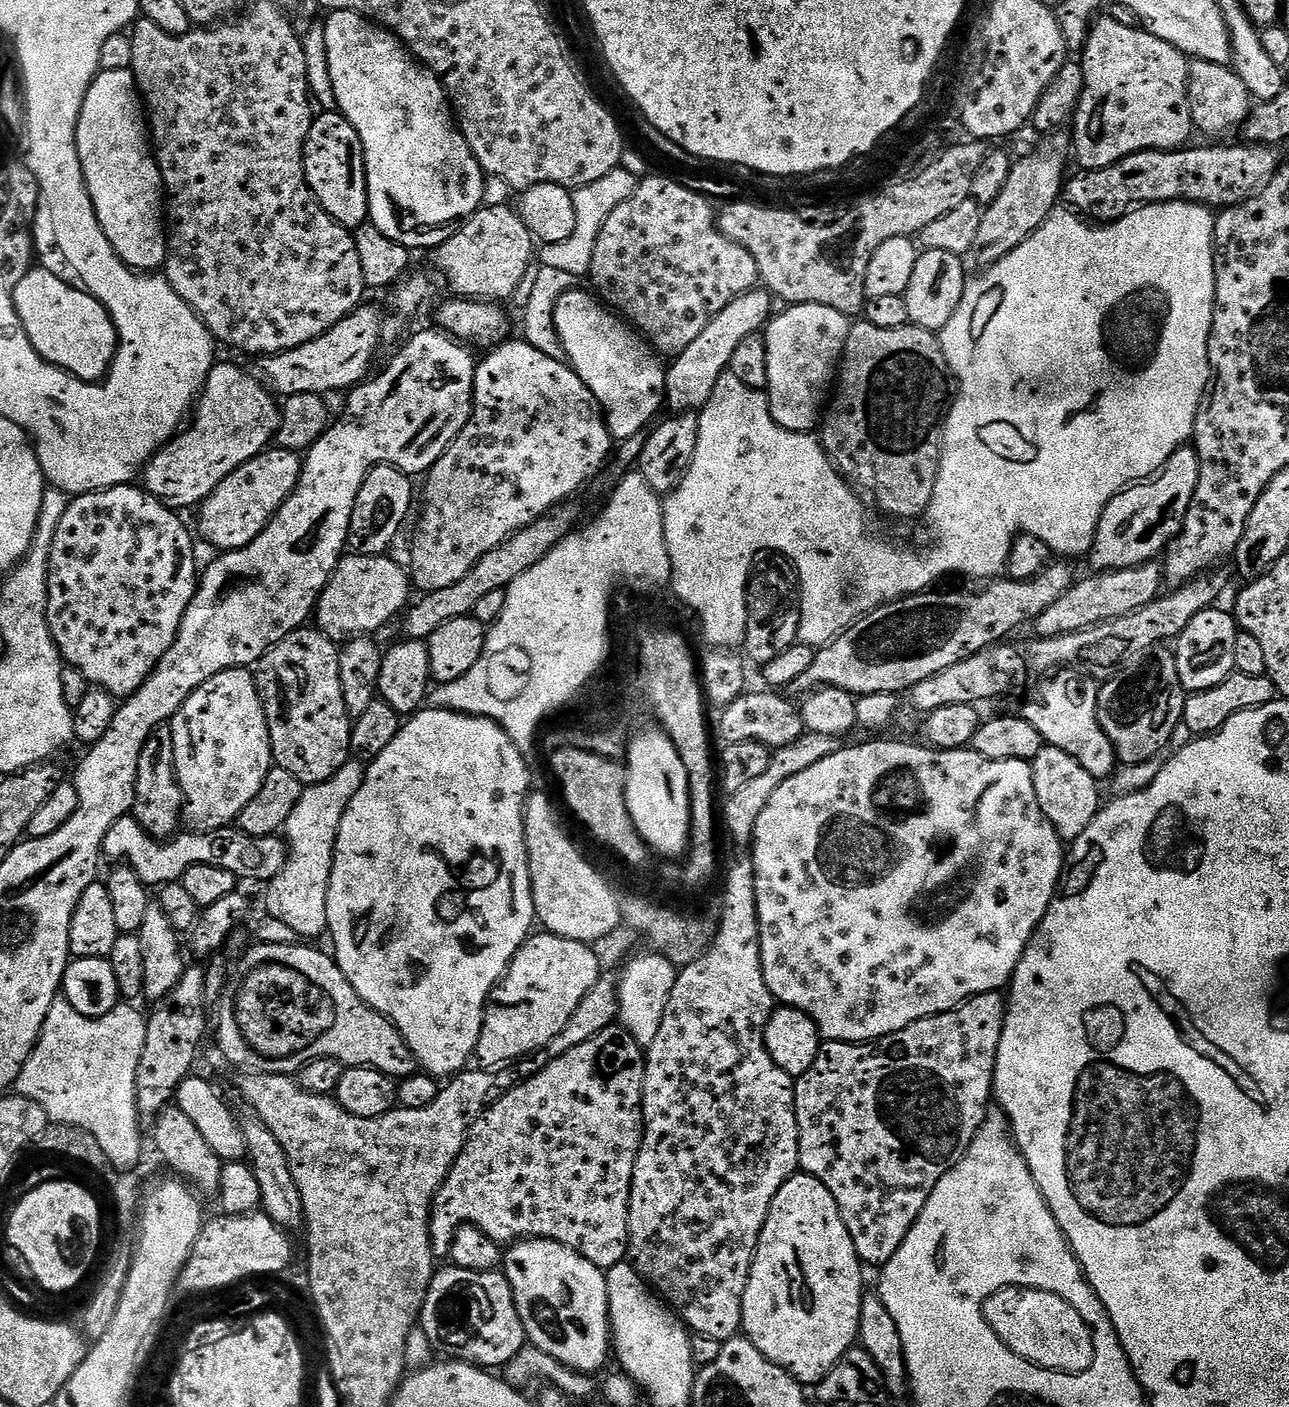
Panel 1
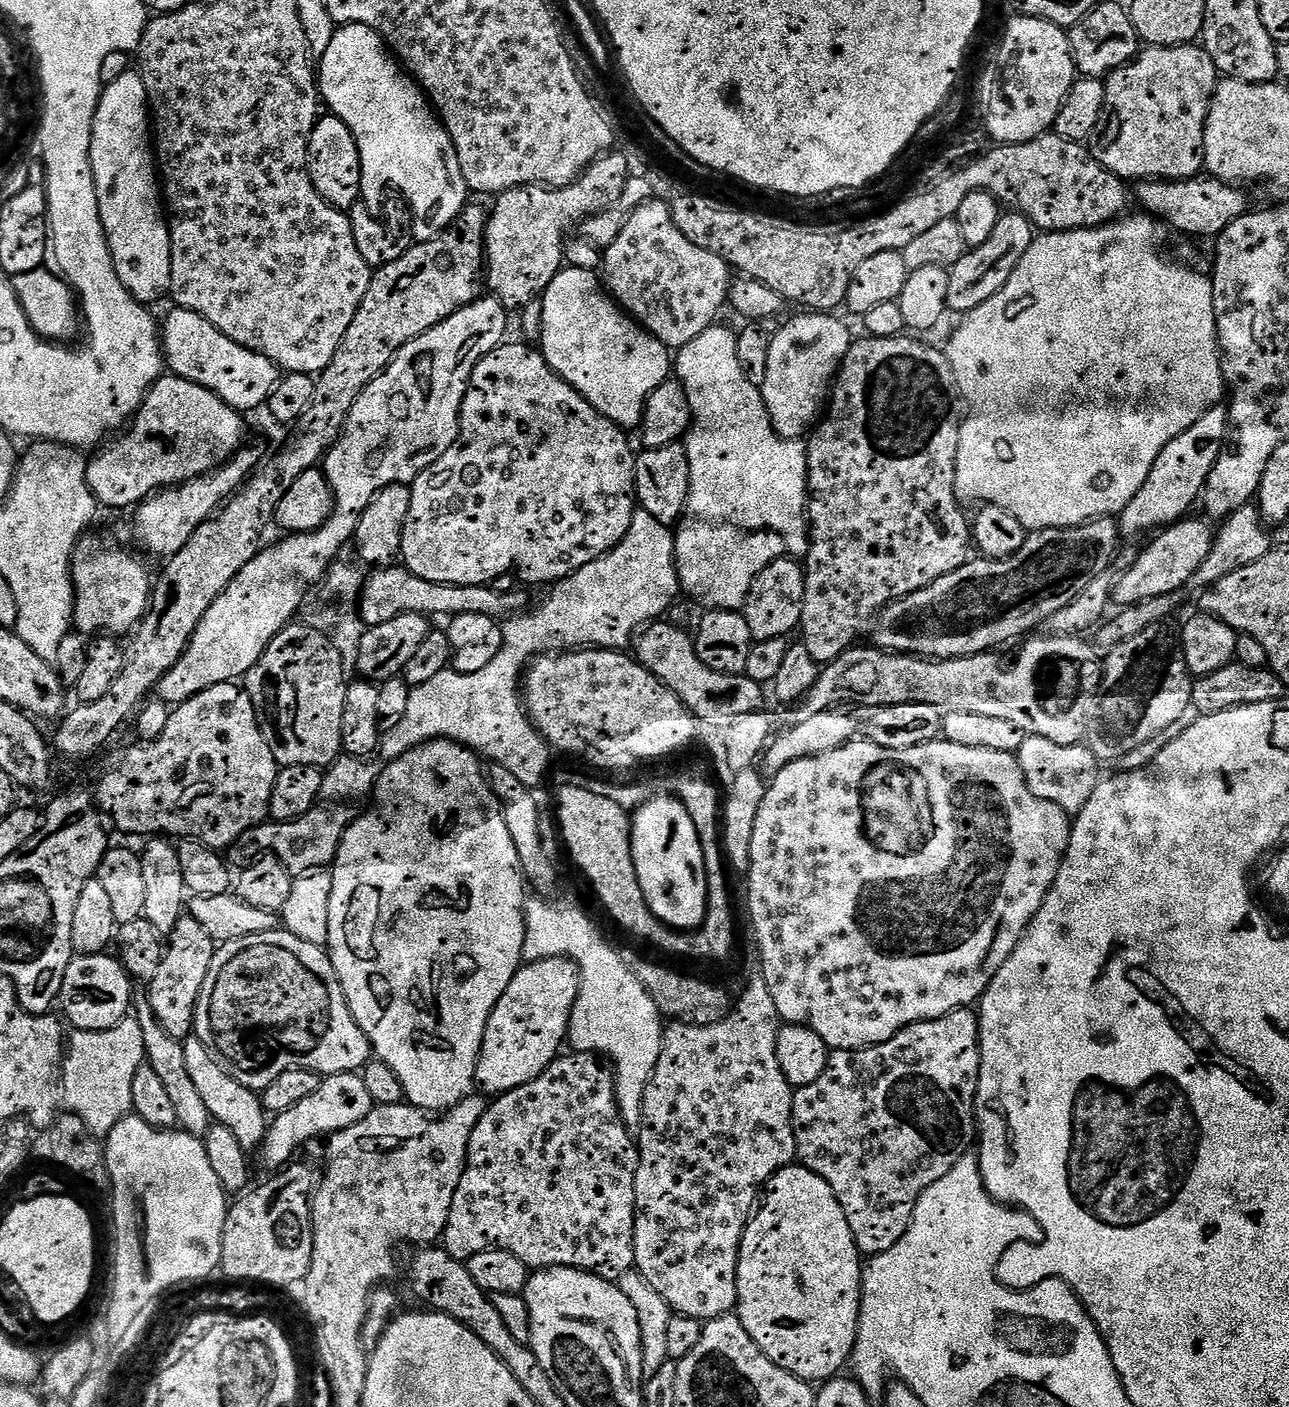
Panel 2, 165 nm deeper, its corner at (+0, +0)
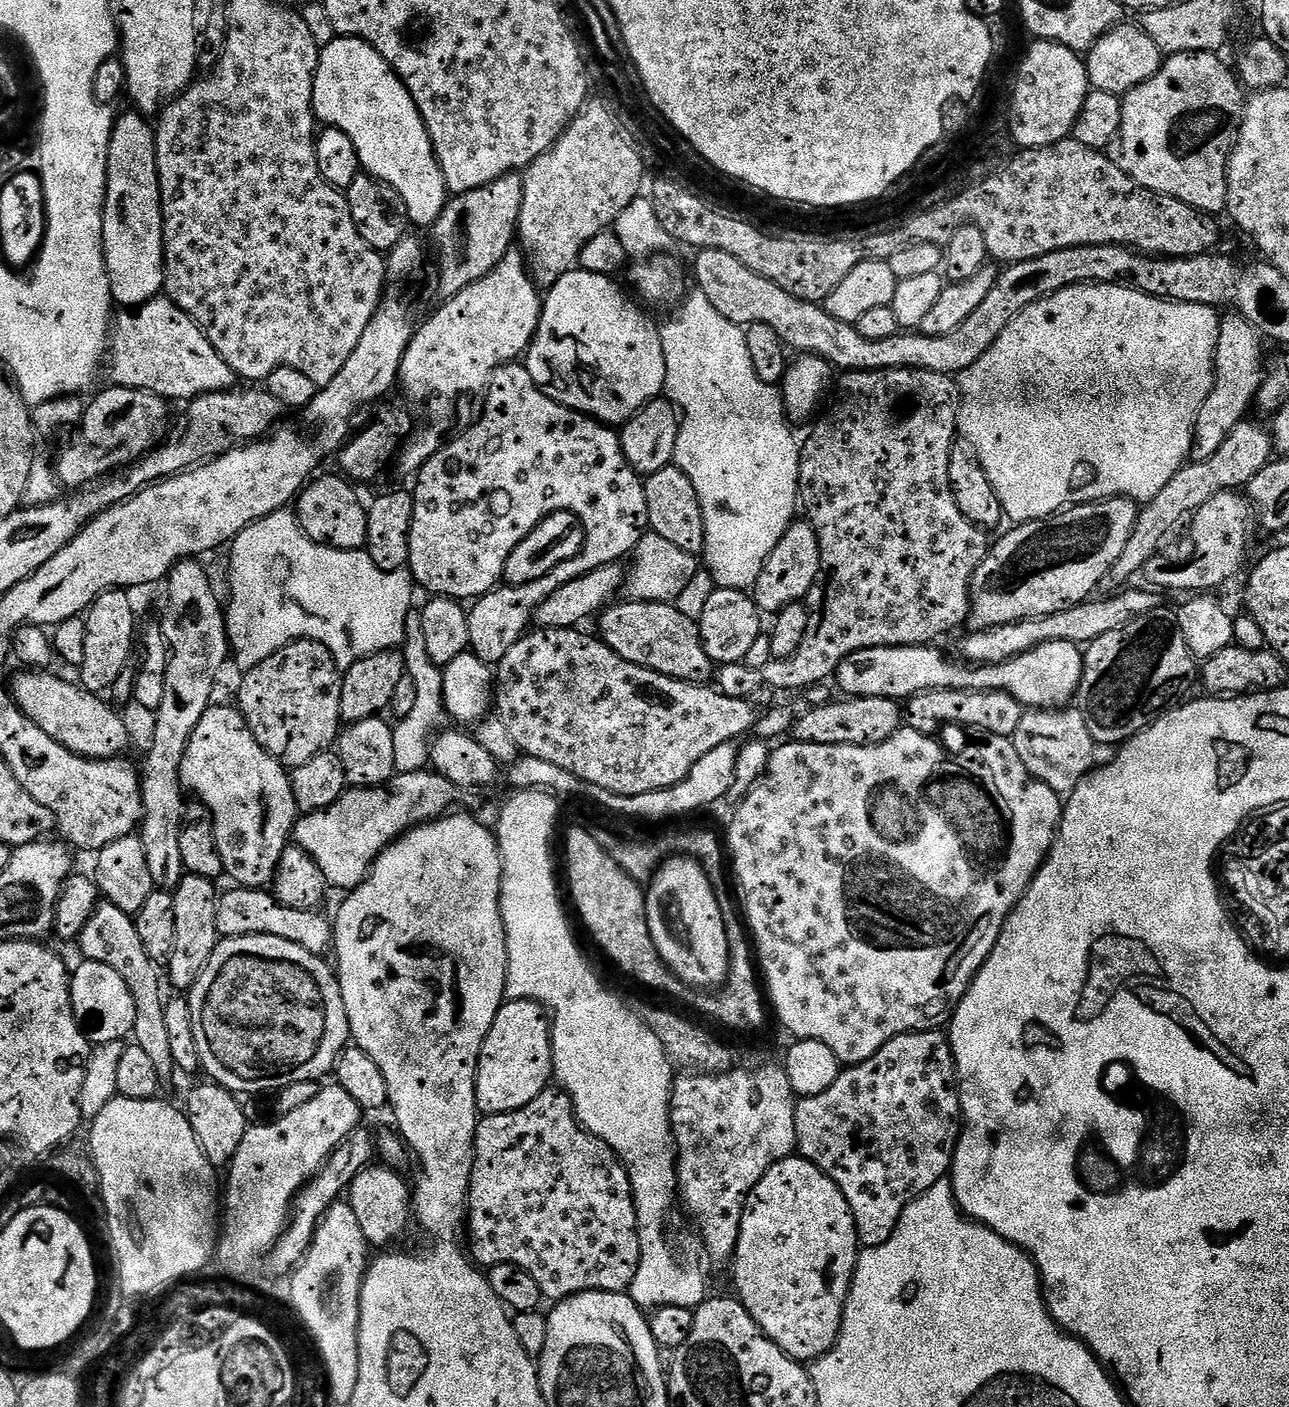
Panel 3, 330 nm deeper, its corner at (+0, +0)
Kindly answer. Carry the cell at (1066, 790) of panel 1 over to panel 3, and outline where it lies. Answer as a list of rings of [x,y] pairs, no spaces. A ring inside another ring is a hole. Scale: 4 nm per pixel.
[[[1072,706],[1063,710],[1025,711],[1022,722],[1018,722],[1018,730],[1014,730],[1010,739],[1026,770],[1061,794],[1071,794],[1097,763],[1098,745],[1086,726],[1083,712]]]

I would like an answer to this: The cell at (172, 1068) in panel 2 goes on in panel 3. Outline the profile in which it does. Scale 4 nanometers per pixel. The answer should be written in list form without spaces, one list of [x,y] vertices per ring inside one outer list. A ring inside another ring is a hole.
[[[102,902],[94,910],[90,922],[86,922],[78,947],[84,960],[102,962],[118,970],[118,974],[122,974],[122,982],[130,986],[130,994],[134,994],[136,1003],[136,1017],[131,1039],[138,1046],[142,1046],[142,1050],[146,1050],[146,1054],[154,1061],[154,1067],[158,1070],[161,1081],[168,1082],[172,1072],[177,1071],[177,1067],[170,1052],[169,1031],[166,1030],[166,1010],[164,1009],[166,984],[162,979],[161,969],[150,958],[150,954],[146,954],[138,938],[135,919],[129,913],[118,910],[118,906]]]

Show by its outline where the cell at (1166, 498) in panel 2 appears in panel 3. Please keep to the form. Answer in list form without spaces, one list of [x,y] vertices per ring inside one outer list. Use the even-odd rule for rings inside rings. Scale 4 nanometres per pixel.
[[[1229,313],[1230,316],[1224,316],[1220,321],[1219,338],[1215,348],[1216,377],[1214,386],[1210,390],[1210,398],[1202,402],[1202,410],[1198,410],[1198,418],[1194,426],[1192,435],[1192,451],[1190,453],[1192,460],[1205,460],[1230,438],[1234,426],[1238,426],[1240,421],[1249,415],[1248,411],[1254,408],[1256,404],[1256,395],[1260,392],[1260,387],[1264,385],[1266,367],[1262,358],[1262,338],[1255,327],[1248,320],[1245,320],[1239,313]]]

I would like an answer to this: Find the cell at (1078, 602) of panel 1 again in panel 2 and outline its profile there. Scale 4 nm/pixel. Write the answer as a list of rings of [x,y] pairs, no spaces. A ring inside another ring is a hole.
[[[1185,518],[1168,525],[1159,534],[1153,535],[1145,552],[1137,555],[1134,566],[1122,574],[1116,584],[1114,600],[1120,608],[1129,608],[1138,602],[1146,602],[1150,598],[1162,598],[1179,593],[1179,588],[1188,588],[1198,566],[1206,562],[1212,552],[1214,528],[1207,519],[1192,520]]]

